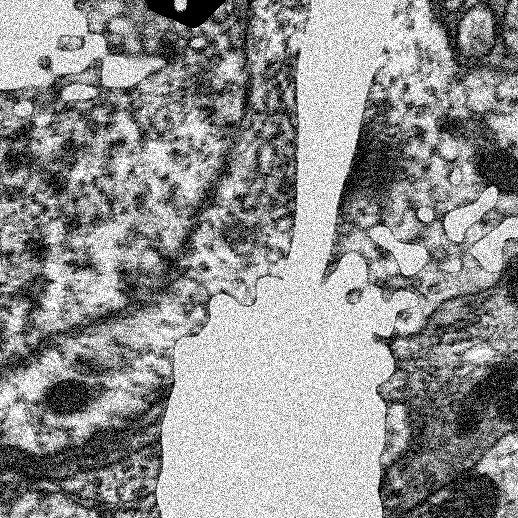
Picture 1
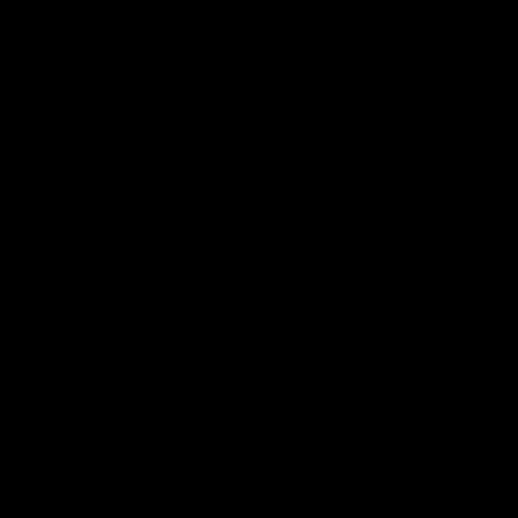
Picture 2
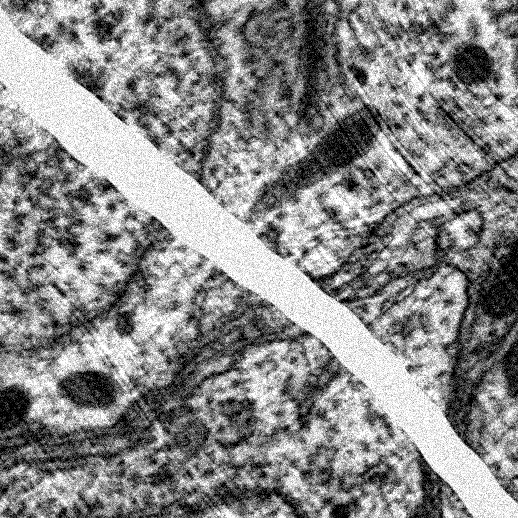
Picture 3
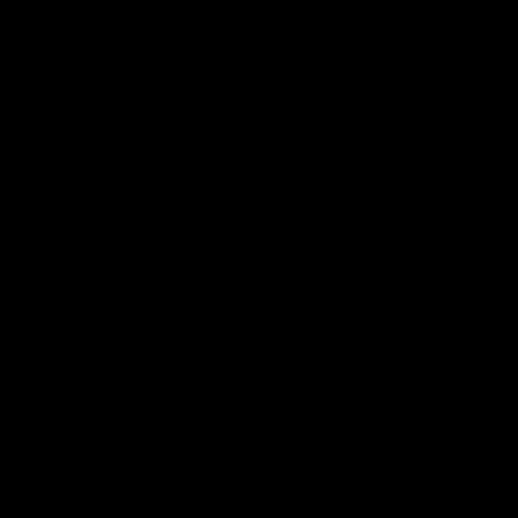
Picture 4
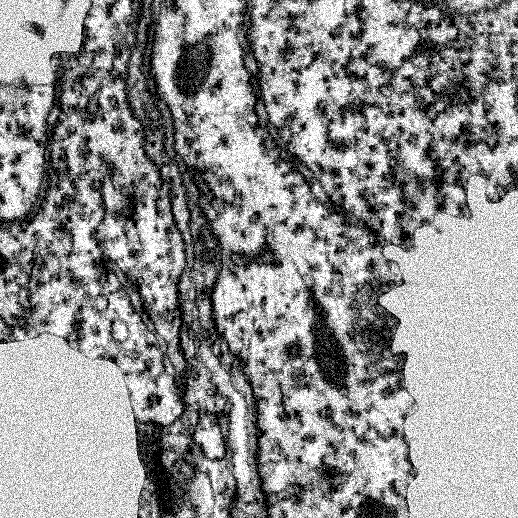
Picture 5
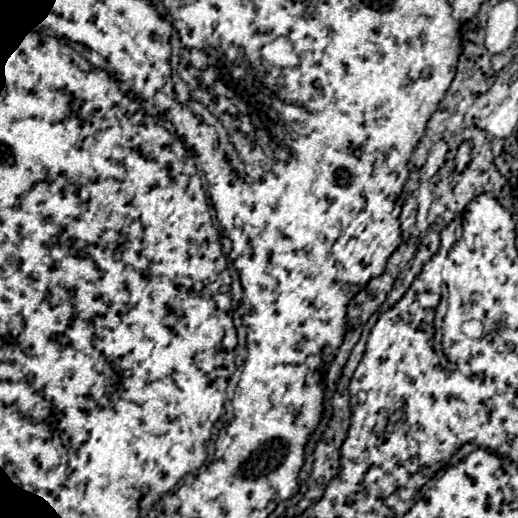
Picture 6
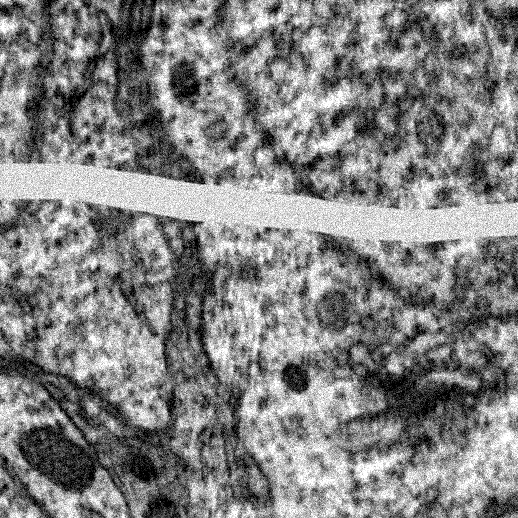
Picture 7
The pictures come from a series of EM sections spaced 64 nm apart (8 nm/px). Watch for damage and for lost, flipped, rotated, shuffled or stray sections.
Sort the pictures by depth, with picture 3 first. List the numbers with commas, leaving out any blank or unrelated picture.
3, 5, 6, 7, 1

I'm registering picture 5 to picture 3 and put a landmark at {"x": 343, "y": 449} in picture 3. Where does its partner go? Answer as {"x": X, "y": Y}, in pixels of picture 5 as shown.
{"x": 58, "y": 289}

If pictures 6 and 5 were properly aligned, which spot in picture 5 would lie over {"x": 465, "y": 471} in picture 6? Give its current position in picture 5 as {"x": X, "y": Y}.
{"x": 21, "y": 186}

